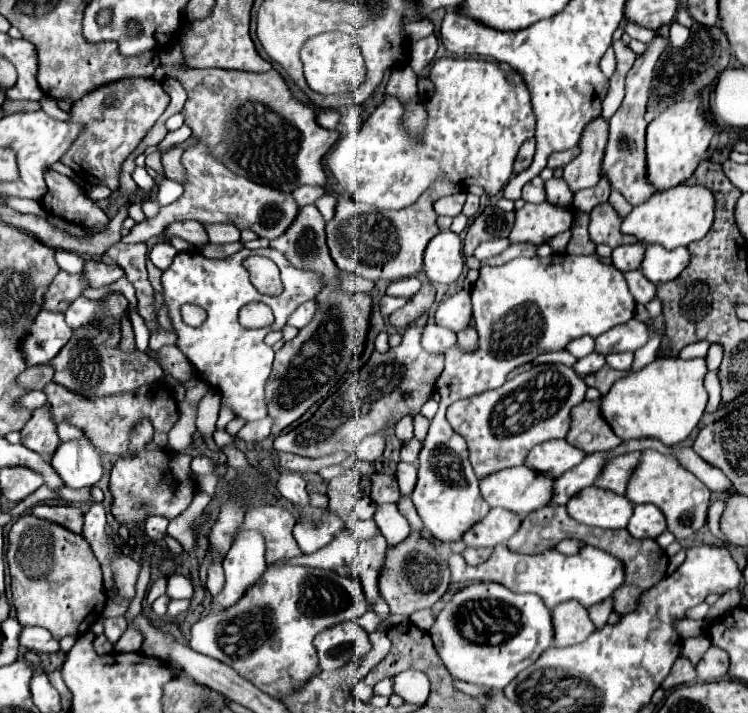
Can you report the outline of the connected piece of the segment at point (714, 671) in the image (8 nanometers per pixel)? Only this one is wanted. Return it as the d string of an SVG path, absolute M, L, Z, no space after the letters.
M710 646L708 652L704 654L704 658L696 666L698 680L700 682L722 680L728 674L728 668L730 668L730 660L728 660L726 652L718 646Z

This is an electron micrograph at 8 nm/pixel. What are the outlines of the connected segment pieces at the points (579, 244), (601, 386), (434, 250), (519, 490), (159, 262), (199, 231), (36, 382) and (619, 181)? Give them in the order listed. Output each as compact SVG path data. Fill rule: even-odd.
M576 212L572 222L572 238L566 248L568 254L594 254L596 244L588 236L588 214Z
M602 366L598 372L584 376L584 382L586 382L586 386L598 388L600 394L608 394L610 386L612 386L616 380L624 378L624 376L628 376L628 372L618 372L618 370L612 370L610 366Z
M438 232L424 252L424 274L432 284L450 286L462 274L462 240L456 232Z
M514 466L514 468L506 468L504 472L498 474L490 474L486 476L486 480L480 480L480 492L484 496L484 500L494 508L508 508L512 512L516 512L518 516L526 516L534 510L540 510L542 506L548 506L552 496L554 496L554 478L546 476L546 474L538 474L532 472L528 466Z
M158 242L158 244L152 246L148 258L152 260L152 264L154 264L156 268L166 270L166 268L172 264L172 260L174 260L176 254L178 254L178 252L176 252L176 248L174 248L170 242Z
M186 220L186 222L174 222L166 228L166 236L180 236L186 242L190 242L194 248L204 248L208 244L206 228L200 222Z
M50 364L28 366L26 372L18 376L18 384L22 384L28 390L42 390L48 382L52 382L52 378L54 378L54 368L50 368Z
M656 32L654 40L648 44L646 52L636 58L632 70L628 72L626 98L610 120L610 136L608 136L608 146L606 146L604 160L602 160L602 174L606 174L610 178L612 188L618 190L632 206L638 206L652 196L650 186L646 184L646 168L644 168L644 162L646 162L644 160L646 158L646 154L644 154L644 132L646 132L644 112L646 112L646 102L648 102L648 94L650 94L652 72L666 46L668 46L668 40L660 32Z

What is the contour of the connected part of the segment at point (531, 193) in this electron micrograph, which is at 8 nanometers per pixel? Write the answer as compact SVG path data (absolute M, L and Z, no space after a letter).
M534 178L532 182L528 182L522 188L522 200L524 202L532 202L532 204L540 204L546 198L544 194L544 182L540 178Z

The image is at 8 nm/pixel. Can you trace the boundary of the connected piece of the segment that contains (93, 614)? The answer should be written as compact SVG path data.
M22 514L18 522L12 524L8 532L8 568L12 578L12 602L16 608L16 618L22 626L42 626L52 632L54 638L62 636L82 636L90 626L102 618L102 610L106 606L106 590L102 584L100 564L90 548L90 544L80 536L56 522L40 520L32 514Z

